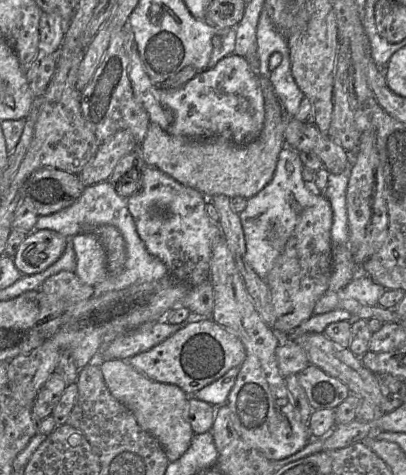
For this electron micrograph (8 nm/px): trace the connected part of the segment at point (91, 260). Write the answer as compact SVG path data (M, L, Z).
M80 233L71 238L76 255L76 276L85 284L97 285L107 276L106 252L93 233Z

